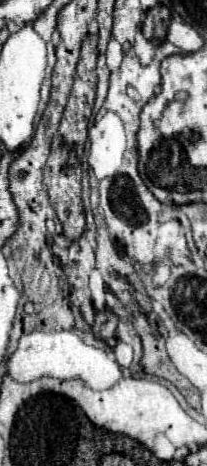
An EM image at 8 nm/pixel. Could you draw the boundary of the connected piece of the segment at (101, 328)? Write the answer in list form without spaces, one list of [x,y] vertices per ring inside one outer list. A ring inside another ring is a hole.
[[[103,310],[103,312],[95,314],[93,332],[97,338],[107,340],[107,338],[115,336],[115,328],[117,328],[117,316],[111,310]]]

